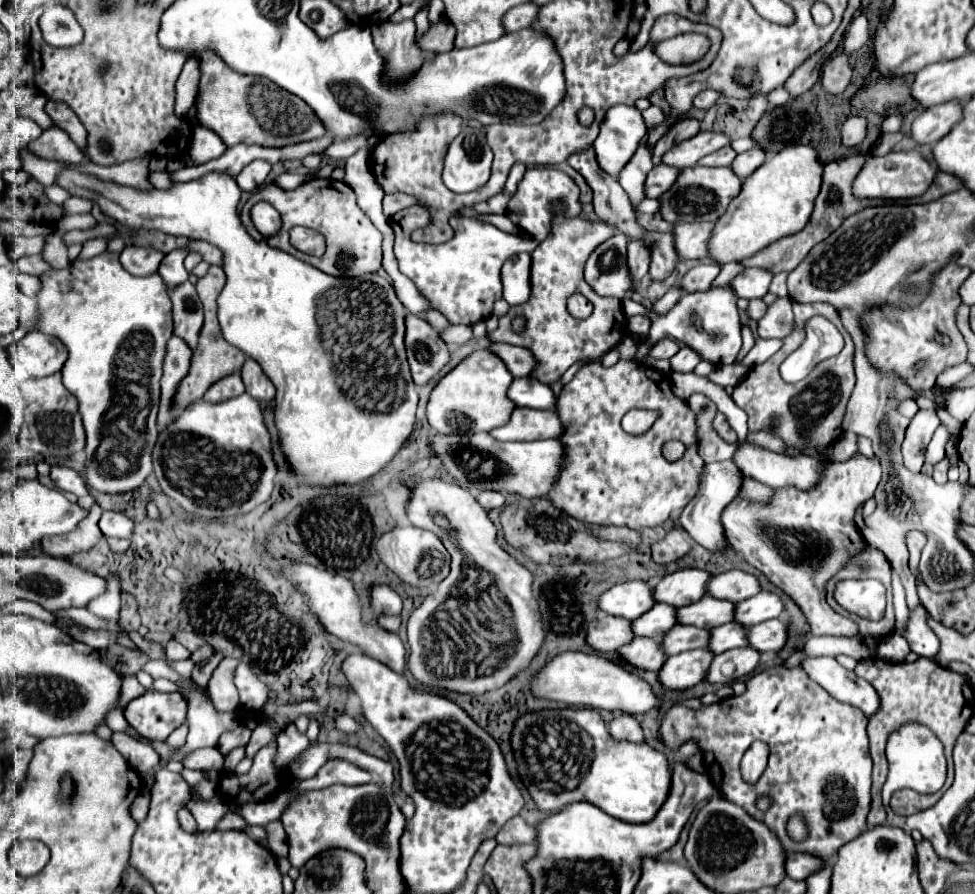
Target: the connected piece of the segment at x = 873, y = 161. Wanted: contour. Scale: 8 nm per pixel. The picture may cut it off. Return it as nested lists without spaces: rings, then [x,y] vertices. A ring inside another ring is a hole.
[[[891,151],[883,157],[869,155],[853,181],[853,195],[857,199],[911,199],[911,197],[919,197],[927,191],[935,173],[937,173],[937,169],[933,167],[933,163],[925,161],[917,151],[907,151],[907,153]]]

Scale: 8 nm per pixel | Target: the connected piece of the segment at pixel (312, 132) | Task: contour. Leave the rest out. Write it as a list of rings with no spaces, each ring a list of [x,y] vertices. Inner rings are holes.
[[[203,53],[199,71],[201,71],[201,79],[199,79],[199,93],[197,93],[197,99],[195,99],[195,105],[197,105],[195,123],[205,127],[205,129],[211,129],[213,133],[217,133],[227,147],[233,147],[233,145],[239,145],[239,143],[263,145],[263,147],[285,147],[285,145],[303,143],[303,141],[311,141],[311,139],[317,139],[321,135],[325,135],[325,129],[323,129],[321,121],[307,107],[307,103],[303,103],[293,93],[273,85],[269,79],[237,73],[237,71],[229,69],[213,53]]]

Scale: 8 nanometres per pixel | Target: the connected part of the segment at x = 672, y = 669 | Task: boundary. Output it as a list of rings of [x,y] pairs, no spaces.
[[[693,649],[667,657],[667,661],[657,673],[657,679],[665,689],[671,691],[689,689],[703,681],[713,657],[715,655],[709,653],[709,649]]]

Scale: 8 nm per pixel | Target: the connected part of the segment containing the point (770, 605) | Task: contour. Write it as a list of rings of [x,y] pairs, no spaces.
[[[761,591],[761,593],[757,593],[755,597],[751,597],[747,601],[737,601],[735,603],[733,621],[737,621],[743,627],[751,627],[751,625],[763,623],[767,619],[779,617],[781,611],[783,611],[781,599],[773,593]]]

